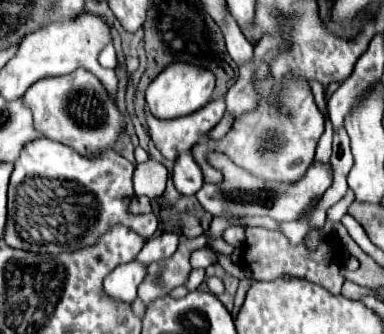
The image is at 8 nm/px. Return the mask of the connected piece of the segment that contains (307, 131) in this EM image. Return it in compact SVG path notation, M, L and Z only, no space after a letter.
M268 78L266 84L258 84L258 88L262 88L260 108L238 118L236 124L232 126L232 130L222 140L216 140L216 142L202 140L200 144L194 146L192 154L204 172L204 182L212 182L212 184L222 182L222 172L208 164L208 152L222 152L236 166L240 166L264 180L294 182L294 180L300 180L302 174L308 170L308 166L314 160L314 150L318 144L318 138L324 132L324 116L314 102L310 86L302 84L302 80L294 80L294 78L286 80L282 96L280 96L280 106L288 108L286 114L270 112L268 104L266 104L266 96L270 96L272 86L274 86L274 78Z

